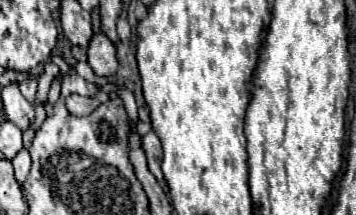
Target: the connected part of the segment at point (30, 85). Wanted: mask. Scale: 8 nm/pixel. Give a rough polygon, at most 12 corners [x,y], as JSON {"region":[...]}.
{"region":[[28,78],[18,88],[32,104],[36,98],[36,80]]}

